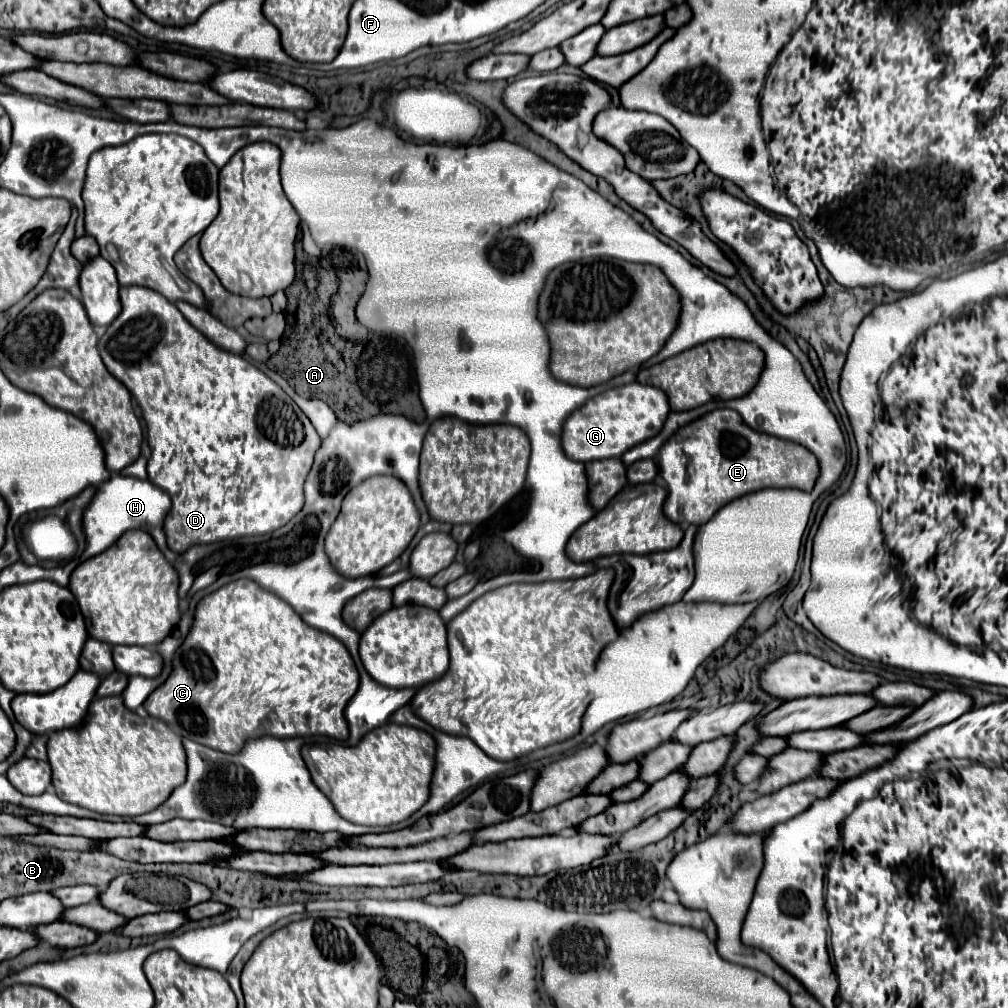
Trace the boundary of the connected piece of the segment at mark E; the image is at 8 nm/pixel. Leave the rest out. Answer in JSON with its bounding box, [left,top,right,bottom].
[656,408,818,526]

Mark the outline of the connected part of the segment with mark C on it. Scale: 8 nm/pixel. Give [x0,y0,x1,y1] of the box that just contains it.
[142,578,358,754]

